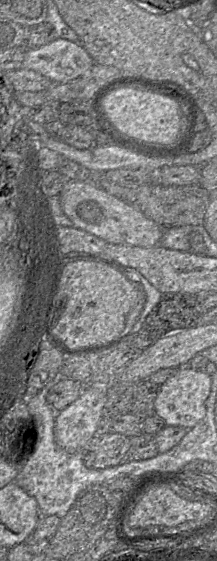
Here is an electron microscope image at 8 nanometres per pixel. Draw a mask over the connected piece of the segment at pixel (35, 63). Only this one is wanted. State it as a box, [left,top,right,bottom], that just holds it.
[22,38,94,83]

